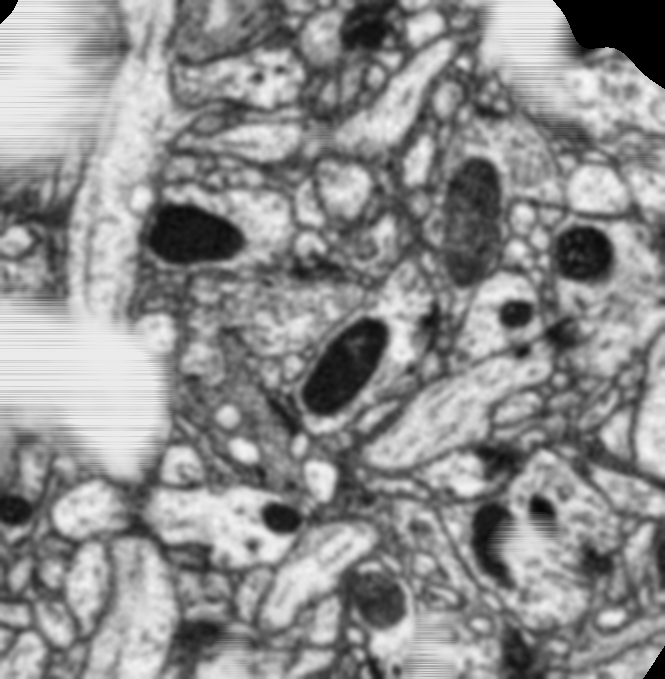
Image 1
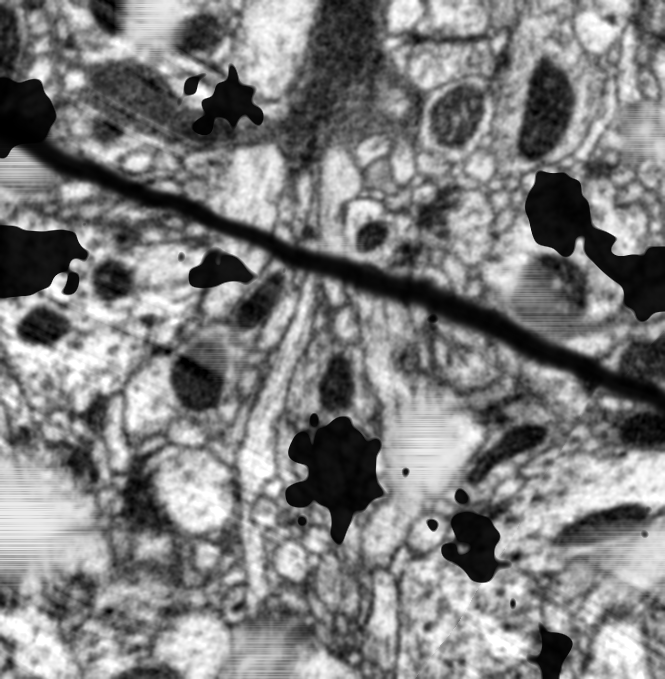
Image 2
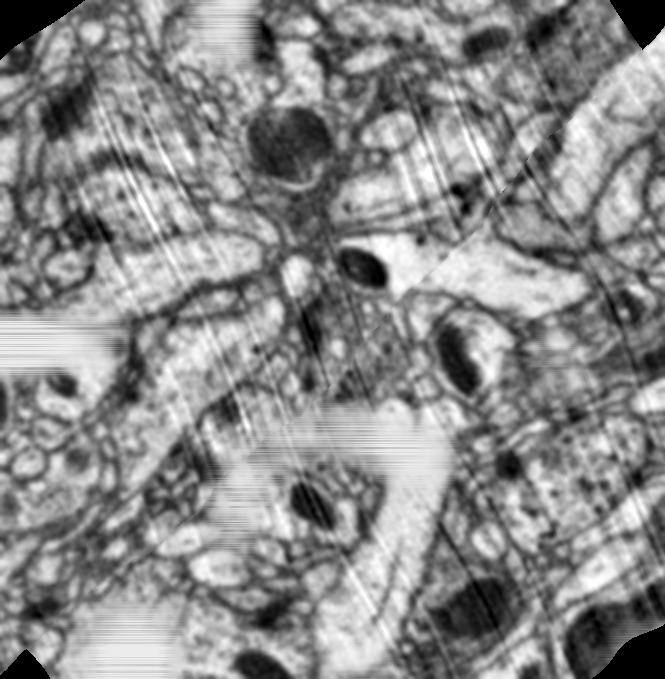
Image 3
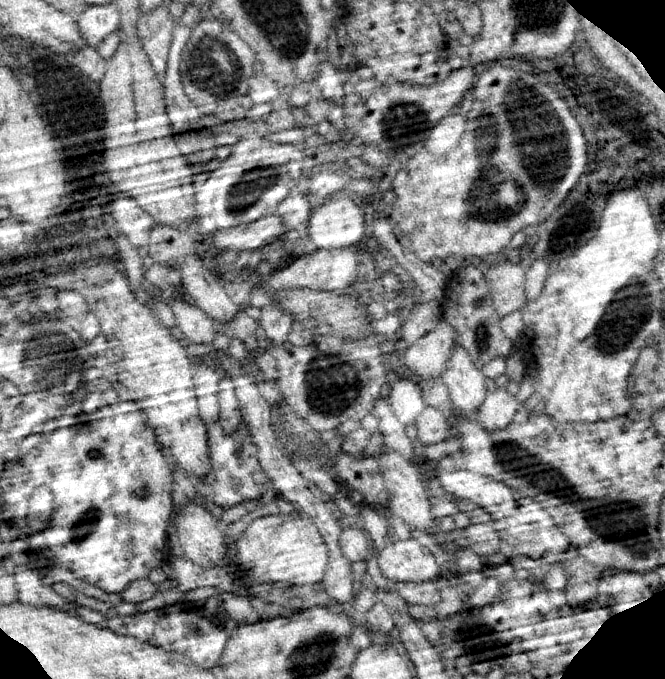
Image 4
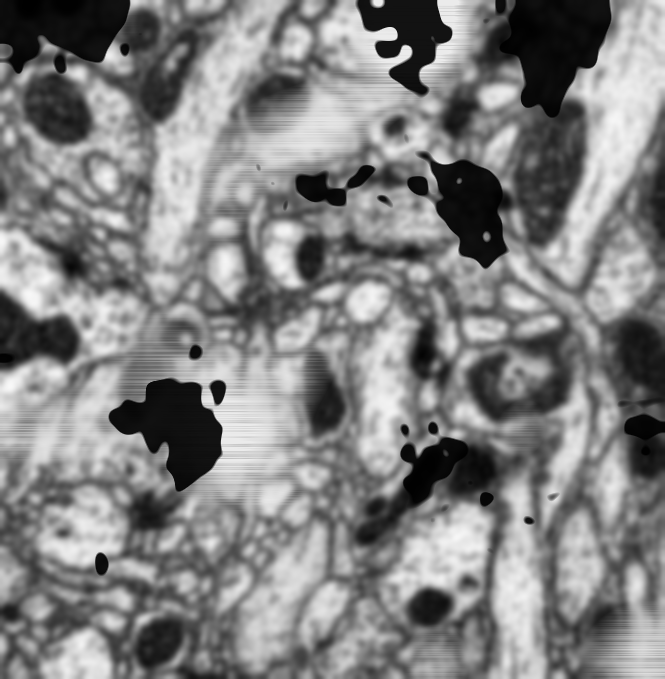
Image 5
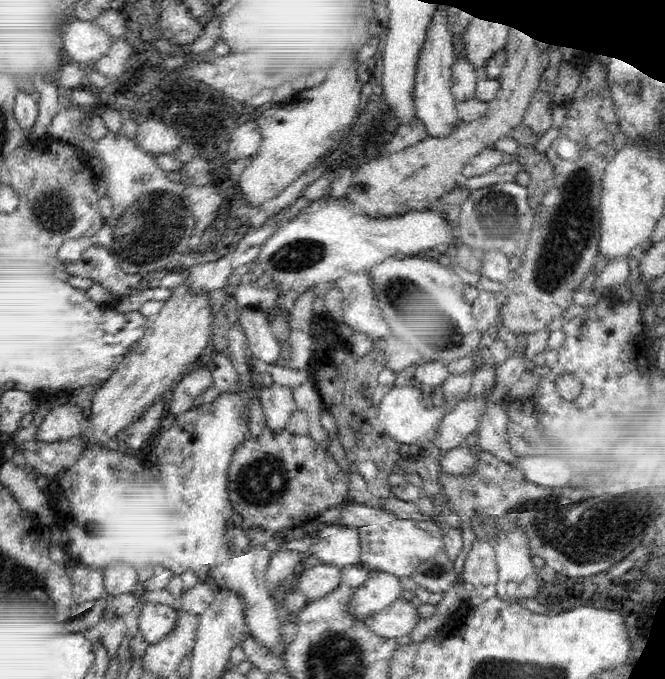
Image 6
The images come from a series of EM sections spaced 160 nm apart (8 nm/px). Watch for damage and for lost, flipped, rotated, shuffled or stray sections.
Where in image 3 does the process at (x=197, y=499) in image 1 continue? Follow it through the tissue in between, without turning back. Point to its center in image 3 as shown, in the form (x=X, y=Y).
(x=406, y=276)

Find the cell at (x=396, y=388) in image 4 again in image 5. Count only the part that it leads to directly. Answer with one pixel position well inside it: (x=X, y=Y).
(x=272, y=495)

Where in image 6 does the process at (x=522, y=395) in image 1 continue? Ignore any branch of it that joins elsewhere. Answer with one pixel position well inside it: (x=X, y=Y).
(x=65, y=422)

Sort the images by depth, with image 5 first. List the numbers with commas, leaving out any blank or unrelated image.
5, 2, 4, 6, 3, 1

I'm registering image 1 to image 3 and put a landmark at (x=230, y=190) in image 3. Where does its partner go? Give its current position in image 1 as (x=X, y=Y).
(x=402, y=528)

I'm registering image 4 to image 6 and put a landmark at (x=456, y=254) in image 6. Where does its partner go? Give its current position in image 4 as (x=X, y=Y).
(x=229, y=123)

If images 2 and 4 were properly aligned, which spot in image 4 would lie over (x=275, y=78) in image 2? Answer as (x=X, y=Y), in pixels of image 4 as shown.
(x=43, y=167)

